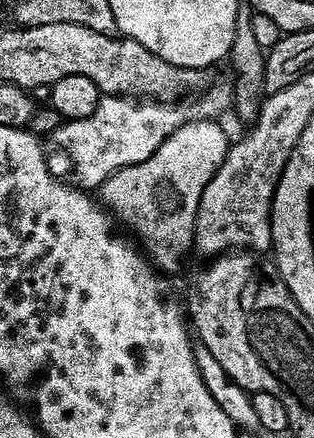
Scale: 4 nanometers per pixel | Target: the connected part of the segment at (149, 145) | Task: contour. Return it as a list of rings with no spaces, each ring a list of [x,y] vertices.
[[[223,80],[214,84],[215,81],[198,94],[191,94],[174,102],[148,99],[140,102],[130,96],[103,94],[100,95],[93,114],[76,120],[64,120],[63,125],[53,134],[53,140],[55,140],[57,147],[64,148],[67,151],[67,156],[71,159],[72,166],[75,167],[74,183],[84,190],[98,189],[117,170],[121,170],[125,166],[133,166],[137,162],[145,162],[145,158],[149,158],[153,154],[153,150],[157,150],[157,146],[161,146],[161,142],[165,142],[165,138],[169,138],[169,134],[173,134],[173,130],[185,126],[189,122],[197,122],[198,120],[218,121],[223,118],[219,116],[232,111],[233,88],[230,83],[226,84]]]

